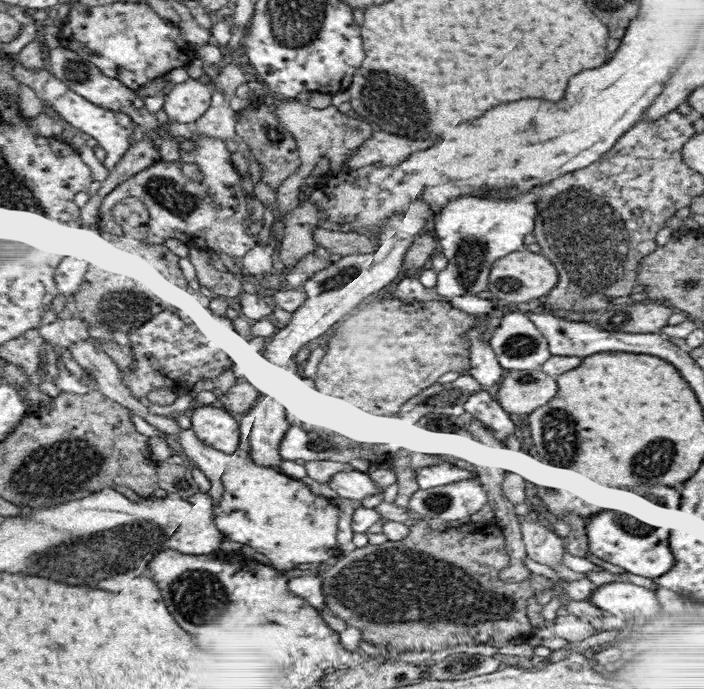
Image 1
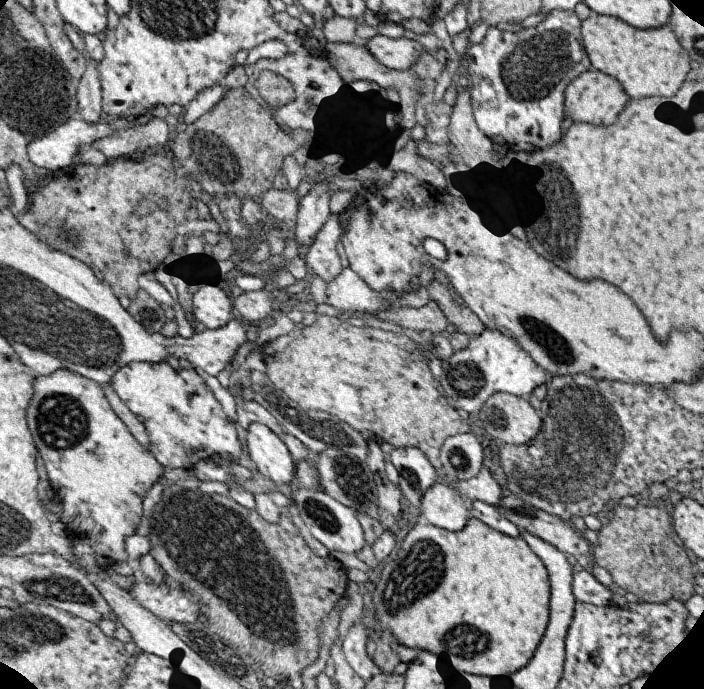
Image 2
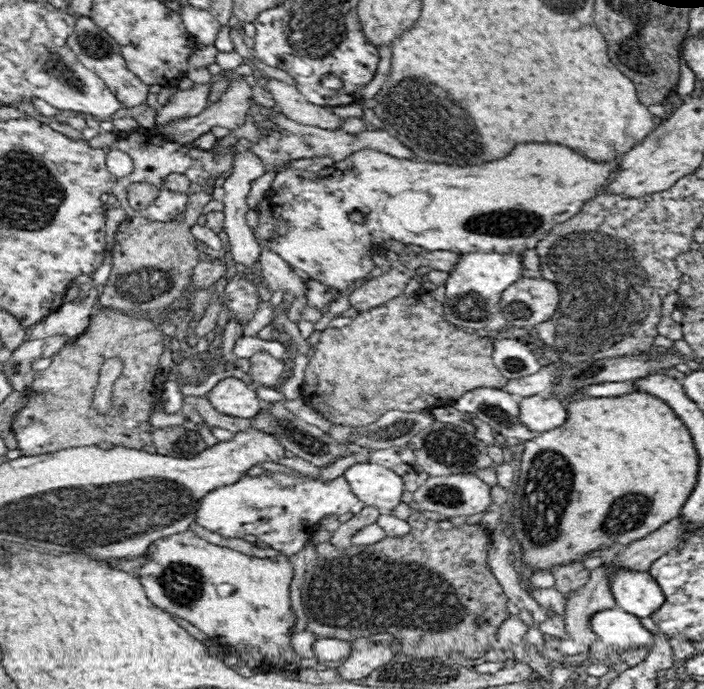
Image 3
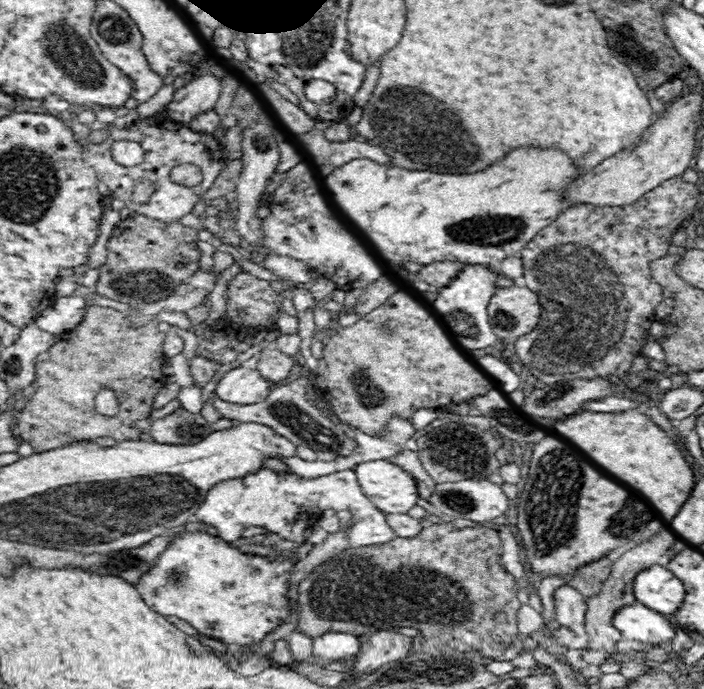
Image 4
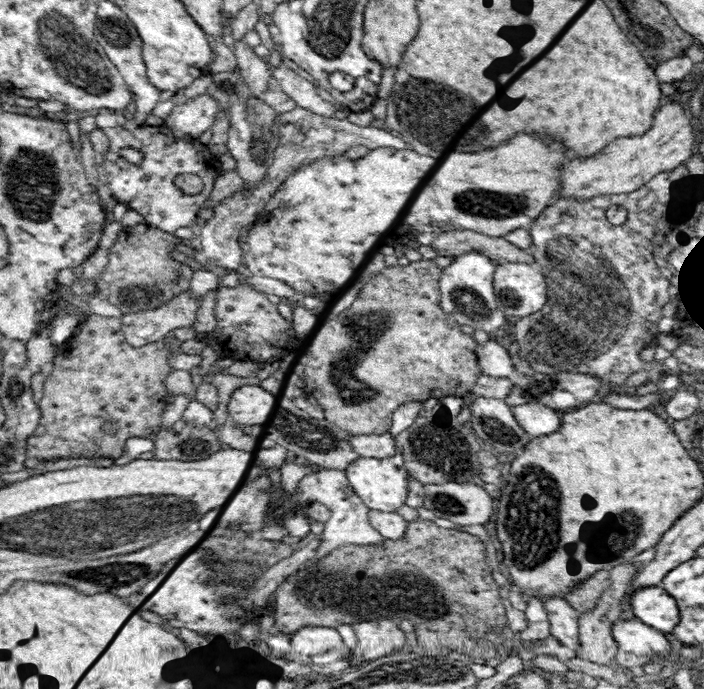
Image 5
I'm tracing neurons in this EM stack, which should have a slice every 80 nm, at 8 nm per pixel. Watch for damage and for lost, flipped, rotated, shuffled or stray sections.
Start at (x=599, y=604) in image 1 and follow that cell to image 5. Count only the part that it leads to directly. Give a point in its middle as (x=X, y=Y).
(x=632, y=636)

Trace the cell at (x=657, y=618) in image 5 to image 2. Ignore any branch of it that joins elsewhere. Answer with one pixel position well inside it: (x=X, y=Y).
(x=425, y=678)

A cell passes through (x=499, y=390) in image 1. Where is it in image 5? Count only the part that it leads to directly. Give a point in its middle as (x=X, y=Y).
(x=536, y=419)

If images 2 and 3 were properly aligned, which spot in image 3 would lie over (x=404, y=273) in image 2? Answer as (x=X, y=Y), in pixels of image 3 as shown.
(x=350, y=252)

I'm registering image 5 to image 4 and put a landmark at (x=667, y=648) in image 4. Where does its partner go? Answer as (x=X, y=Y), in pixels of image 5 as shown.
(x=657, y=660)

